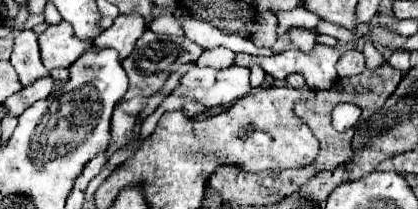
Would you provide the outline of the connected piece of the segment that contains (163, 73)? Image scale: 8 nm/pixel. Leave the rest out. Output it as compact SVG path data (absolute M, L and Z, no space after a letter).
M150 29L144 31L144 35L138 39L134 53L122 63L122 67L128 73L130 79L130 87L128 87L128 95L124 95L124 99L132 99L138 95L150 97L154 93L158 93L162 89L162 85L166 83L166 79L182 65L194 65L198 61L198 57L204 53L206 49L196 45L194 41L190 41L188 37L166 37L166 35L158 35Z

